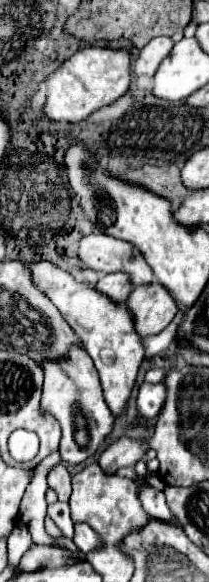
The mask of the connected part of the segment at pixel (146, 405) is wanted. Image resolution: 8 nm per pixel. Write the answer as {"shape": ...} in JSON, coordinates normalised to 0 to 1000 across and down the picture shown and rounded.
{"shape":[[[684,660],[665,667],[665,680],[656,680],[656,701],[684,715],[703,718],[742,718],[789,694],[799,684],[799,663],[789,660]]]}

